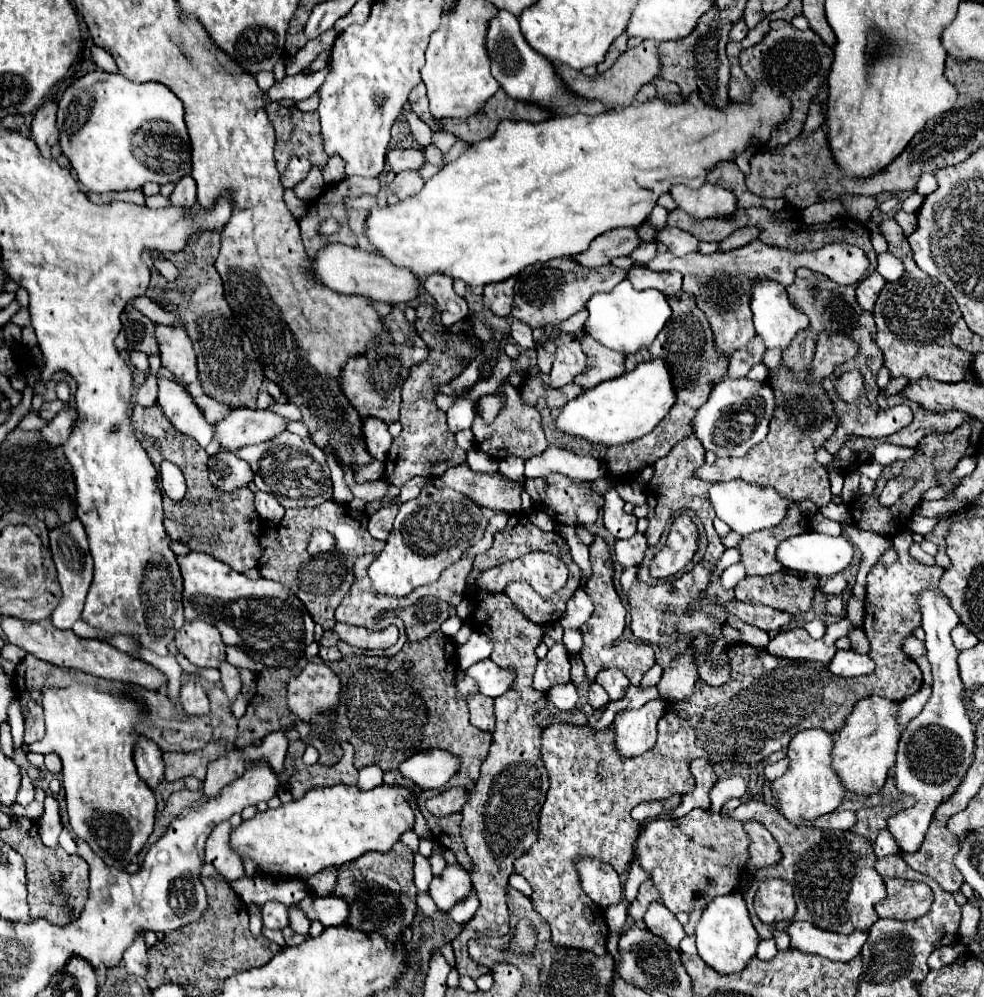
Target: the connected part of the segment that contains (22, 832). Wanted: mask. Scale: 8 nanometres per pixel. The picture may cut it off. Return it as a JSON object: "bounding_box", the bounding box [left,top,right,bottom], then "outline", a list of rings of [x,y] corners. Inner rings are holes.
{"bounding_box":[1,819,89,925],"outline":[[[15,819],[15,823],[7,829],[1,831],[1,839],[13,847],[17,853],[23,855],[25,865],[27,865],[27,891],[29,891],[29,907],[31,907],[31,917],[33,919],[47,919],[55,925],[65,925],[69,921],[69,917],[65,915],[65,907],[63,907],[63,899],[57,897],[55,893],[55,879],[61,879],[61,889],[67,895],[71,907],[73,907],[73,915],[79,917],[79,913],[83,911],[83,905],[87,901],[87,889],[89,889],[89,867],[87,861],[81,859],[79,855],[69,855],[65,853],[61,847],[55,849],[47,849],[41,845],[39,835],[37,835],[37,825],[31,823],[31,827],[21,827],[19,819]]]}

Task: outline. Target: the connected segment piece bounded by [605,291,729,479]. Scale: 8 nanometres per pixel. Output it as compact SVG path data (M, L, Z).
M679 291L675 293L675 297L667 297L673 315L667 321L667 325L661 329L659 337L643 351L637 355L627 355L625 359L625 369L633 371L639 363L645 361L653 361L653 359L663 359L669 365L671 371L671 383L675 389L675 405L671 407L671 411L665 415L665 419L645 437L641 437L639 441L631 443L631 445L615 445L607 449L605 455L605 467L607 473L613 479L631 479L637 477L647 465L653 465L657 459L661 459L667 451L671 451L671 447L691 435L693 429L693 419L697 409L707 401L713 383L723 379L727 375L729 369L729 357L723 357L717 353L715 343L713 343L713 331L703 315L701 309L697 309L695 301L691 301L691 295Z

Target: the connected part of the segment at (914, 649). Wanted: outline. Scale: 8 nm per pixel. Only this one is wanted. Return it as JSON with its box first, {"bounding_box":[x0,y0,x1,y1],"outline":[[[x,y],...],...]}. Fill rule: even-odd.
{"bounding_box":[903,635,925,659],"outline":[[[909,635],[909,637],[903,641],[903,651],[905,651],[911,659],[917,659],[919,655],[925,653],[925,643],[919,641],[915,635]]]}

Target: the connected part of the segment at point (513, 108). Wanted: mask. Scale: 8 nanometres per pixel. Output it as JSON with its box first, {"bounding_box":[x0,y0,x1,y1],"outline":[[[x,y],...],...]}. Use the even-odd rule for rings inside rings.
{"bounding_box":[411,89,549,143],"outline":[[[499,89],[499,93],[495,93],[495,97],[491,97],[491,99],[483,105],[483,109],[479,109],[479,113],[477,113],[475,117],[469,117],[467,121],[435,121],[435,119],[431,117],[431,113],[429,113],[427,99],[425,99],[425,97],[423,97],[423,99],[419,99],[419,101],[417,101],[411,109],[413,109],[413,111],[417,113],[417,117],[419,117],[421,121],[425,121],[425,123],[427,123],[433,131],[435,131],[435,129],[445,129],[445,131],[451,131],[453,135],[457,135],[459,139],[469,141],[469,143],[477,143],[477,141],[483,141],[483,139],[493,137],[493,135],[495,135],[497,125],[499,125],[503,119],[511,119],[511,121],[529,121],[529,123],[541,123],[543,119],[547,119],[547,117],[549,117],[549,113],[547,113],[545,109],[539,109],[539,105],[531,105],[531,103],[527,103],[527,101],[515,101],[515,99],[507,97],[507,95],[503,93],[503,89]]]}

